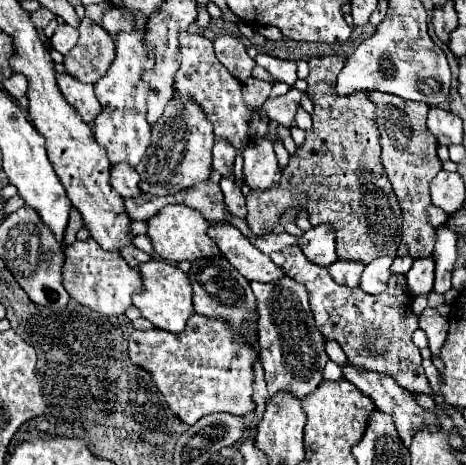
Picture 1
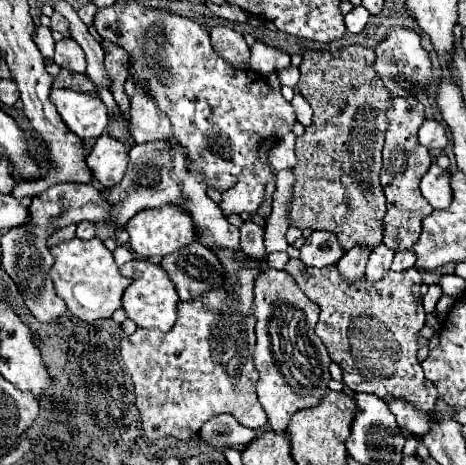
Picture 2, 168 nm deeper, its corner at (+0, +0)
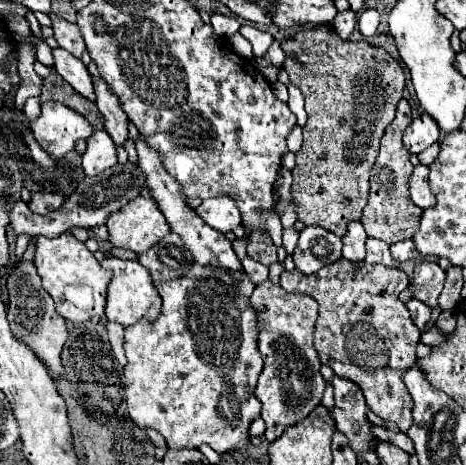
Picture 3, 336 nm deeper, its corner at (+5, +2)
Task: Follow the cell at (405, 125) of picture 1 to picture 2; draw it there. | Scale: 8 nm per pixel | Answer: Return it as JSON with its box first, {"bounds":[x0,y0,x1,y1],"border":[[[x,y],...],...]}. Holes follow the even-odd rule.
{"bounds":[380,98,432,250],"border":[[[394,98],[388,104],[388,130],[386,130],[386,142],[382,150],[382,172],[380,182],[384,188],[384,194],[388,198],[388,212],[384,218],[384,244],[392,250],[408,250],[416,244],[416,238],[422,230],[422,220],[432,214],[432,206],[424,202],[424,196],[420,194],[420,178],[430,170],[432,158],[430,150],[420,146],[416,134],[418,126],[426,120],[424,104],[416,98]]]}

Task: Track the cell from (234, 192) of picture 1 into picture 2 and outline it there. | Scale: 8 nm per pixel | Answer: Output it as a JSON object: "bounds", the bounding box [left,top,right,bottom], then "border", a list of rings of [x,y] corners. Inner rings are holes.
{"bounds":[240,222,266,258],"border":[[[244,222],[240,226],[240,236],[242,236],[242,250],[250,256],[250,258],[266,258],[266,248],[264,248],[264,228],[254,224],[254,222]]]}

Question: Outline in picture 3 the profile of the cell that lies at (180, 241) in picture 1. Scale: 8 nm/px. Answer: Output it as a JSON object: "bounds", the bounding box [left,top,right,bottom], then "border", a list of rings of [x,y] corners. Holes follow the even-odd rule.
{"bounds":[105,196,169,254],"border":[[[137,196],[131,204],[125,204],[119,212],[113,212],[105,226],[113,246],[129,248],[137,254],[145,252],[169,234],[165,216],[149,196]]]}

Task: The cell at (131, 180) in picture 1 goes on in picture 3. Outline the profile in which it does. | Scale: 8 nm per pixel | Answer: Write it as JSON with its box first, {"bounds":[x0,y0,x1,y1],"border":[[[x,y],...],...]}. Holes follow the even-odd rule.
{"bounds":[83,130,117,176],"border":[[[99,130],[93,136],[89,136],[87,138],[87,150],[83,154],[83,172],[87,176],[95,176],[95,174],[99,174],[105,168],[111,168],[115,164],[117,164],[115,144],[107,136],[107,132]]]}

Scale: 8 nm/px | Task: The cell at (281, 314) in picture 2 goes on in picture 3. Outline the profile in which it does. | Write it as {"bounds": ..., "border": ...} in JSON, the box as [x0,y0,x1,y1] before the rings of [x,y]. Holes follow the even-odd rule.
{"bounds":[251,280,325,440],"border":[[[265,280],[253,290],[251,304],[257,312],[261,334],[259,350],[265,360],[265,368],[259,376],[255,396],[263,404],[261,418],[265,420],[265,438],[277,440],[289,426],[307,418],[323,398],[325,380],[319,376],[319,356],[313,346],[313,330],[317,320],[317,302],[305,294],[289,294],[281,286]]]}

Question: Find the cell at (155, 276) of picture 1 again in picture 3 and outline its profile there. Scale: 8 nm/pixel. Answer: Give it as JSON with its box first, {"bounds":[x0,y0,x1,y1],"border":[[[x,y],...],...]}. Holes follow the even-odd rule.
{"bounds":[103,256,161,326],"border":[[[107,256],[103,260],[103,266],[113,270],[111,282],[107,286],[107,304],[105,304],[105,316],[109,322],[117,322],[121,326],[131,326],[141,318],[155,320],[159,316],[161,298],[153,286],[153,280],[151,280],[147,268],[137,264],[137,260],[121,260],[121,258],[113,258],[113,256]]]}

